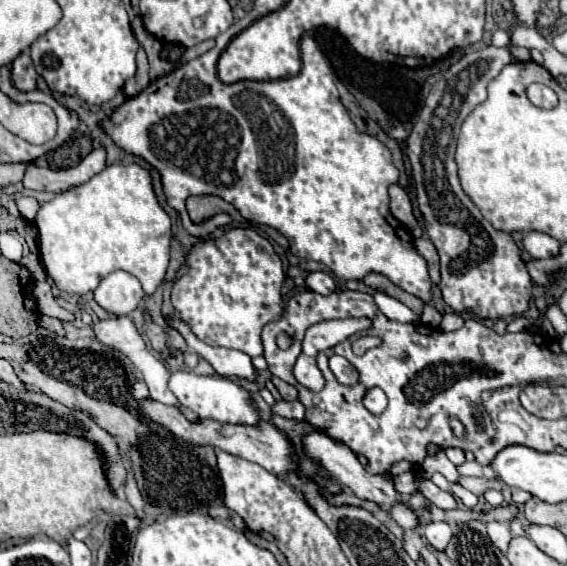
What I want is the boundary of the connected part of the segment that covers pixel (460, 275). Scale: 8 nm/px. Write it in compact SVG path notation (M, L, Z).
M496 46L468 52L456 60L432 86L420 118L406 140L406 154L412 164L412 176L416 182L416 196L424 216L426 234L440 254L442 296L456 312L472 310L476 316L492 320L522 314L530 304L534 284L512 236L492 228L474 202L464 194L458 180L454 150L464 118L486 100L488 82L496 78L512 60L514 58L508 50Z

